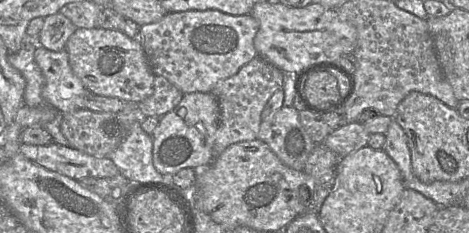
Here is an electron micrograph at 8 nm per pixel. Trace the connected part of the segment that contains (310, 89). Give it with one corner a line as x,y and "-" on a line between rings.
313,71
303,75
305,87
298,85
298,92
310,106
322,108
341,99
337,79
329,71

